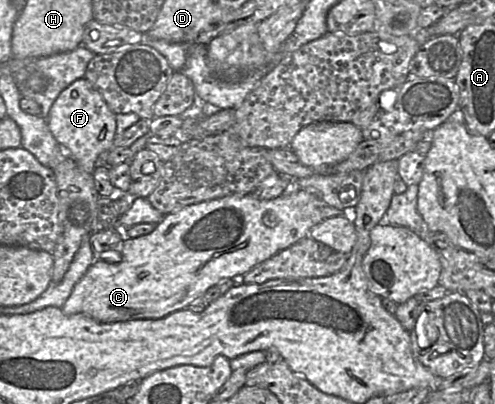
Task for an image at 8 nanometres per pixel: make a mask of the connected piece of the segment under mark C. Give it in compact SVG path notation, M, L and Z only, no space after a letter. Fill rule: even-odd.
M292 181L291 184L293 185L291 185L287 193L271 200L260 200L255 198L252 194L231 195L189 205L175 213L165 215L151 233L137 238L124 238L119 246L119 254L121 254L119 263L108 263L101 260L95 260L85 275L75 285L69 298L60 309L65 315L86 314L101 323L115 323L139 319L161 319L176 311L188 309L189 305L194 300L203 295L212 286L224 279L231 279L234 283L238 279L242 279L243 275L254 267L309 236L310 230L323 220L321 208L325 204L323 204L315 194L295 187L294 181Z

